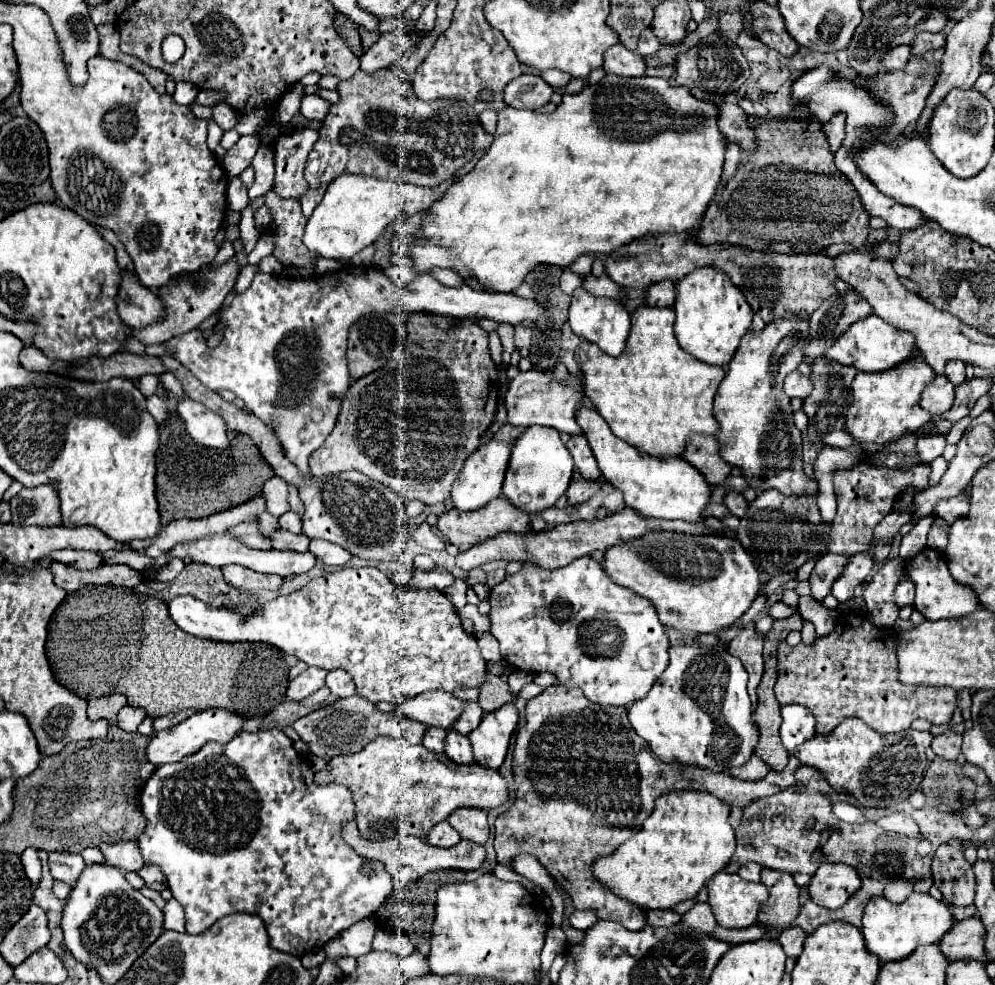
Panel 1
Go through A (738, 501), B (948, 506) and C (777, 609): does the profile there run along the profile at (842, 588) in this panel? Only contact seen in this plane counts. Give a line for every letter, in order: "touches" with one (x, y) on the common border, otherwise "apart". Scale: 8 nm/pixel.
A: apart
B: apart
C: apart

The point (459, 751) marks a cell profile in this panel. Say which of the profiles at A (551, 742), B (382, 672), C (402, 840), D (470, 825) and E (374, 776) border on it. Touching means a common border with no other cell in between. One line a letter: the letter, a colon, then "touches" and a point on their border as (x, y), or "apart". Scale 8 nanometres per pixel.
A: apart
B: apart
C: apart
D: apart
E: touches (456, 762)

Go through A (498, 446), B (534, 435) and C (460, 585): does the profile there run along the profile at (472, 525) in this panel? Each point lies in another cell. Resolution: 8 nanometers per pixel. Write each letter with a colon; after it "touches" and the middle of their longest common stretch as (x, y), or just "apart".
A: touches (479, 507)
B: touches (515, 505)
C: apart

